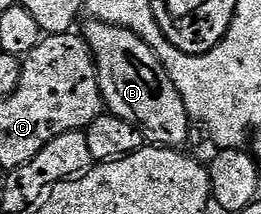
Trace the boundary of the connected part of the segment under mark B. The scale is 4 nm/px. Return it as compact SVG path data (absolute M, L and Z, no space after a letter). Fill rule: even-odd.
M91 19L81 27L83 39L89 45L91 56L95 59L95 68L99 78L99 88L103 94L106 110L112 115L129 121L143 132L144 140L161 147L186 148L187 134L193 130L191 118L187 115L185 101L181 101L181 93L177 93L177 85L169 77L163 62L157 53L141 37L134 35L129 29L118 27L112 23L103 23L100 19Z

